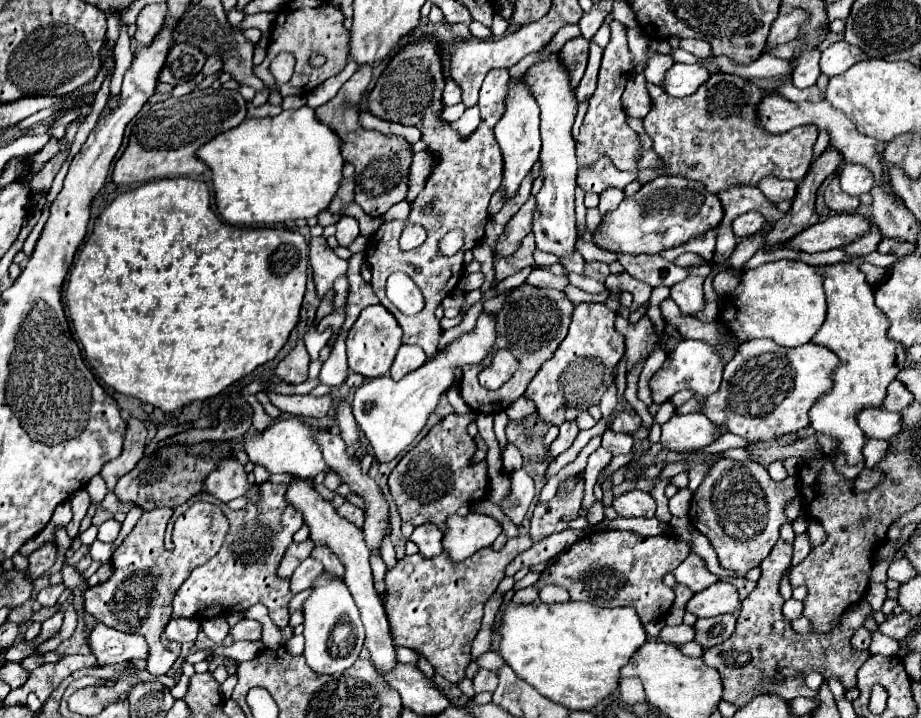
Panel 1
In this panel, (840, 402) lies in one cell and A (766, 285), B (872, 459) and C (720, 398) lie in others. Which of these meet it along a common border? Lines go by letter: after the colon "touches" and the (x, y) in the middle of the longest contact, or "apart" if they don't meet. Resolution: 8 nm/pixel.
A: touches (825, 301)
B: touches (862, 450)
C: touches (832, 376)

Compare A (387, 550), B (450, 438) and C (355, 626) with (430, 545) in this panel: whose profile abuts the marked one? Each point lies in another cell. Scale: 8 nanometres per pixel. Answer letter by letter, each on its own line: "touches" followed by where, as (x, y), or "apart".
A: apart
B: touches (431, 523)
C: apart

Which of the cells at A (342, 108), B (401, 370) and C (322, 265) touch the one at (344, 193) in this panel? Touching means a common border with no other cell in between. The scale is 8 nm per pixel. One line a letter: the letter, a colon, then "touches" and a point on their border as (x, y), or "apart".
A: touches (354, 178)
B: apart
C: apart

